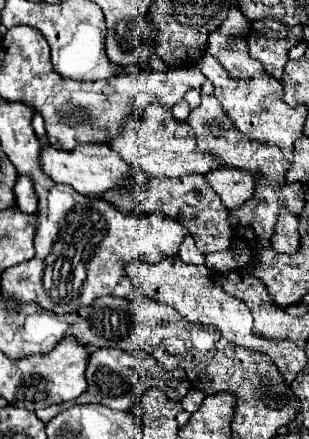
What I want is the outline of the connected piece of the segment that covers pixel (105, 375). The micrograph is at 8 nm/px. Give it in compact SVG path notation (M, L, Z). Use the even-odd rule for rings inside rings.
M95 349L91 353L89 365L87 365L87 381L89 381L89 389L75 401L67 401L55 407L47 407L47 409L39 409L35 411L35 415L43 421L49 423L51 417L59 415L61 411L73 407L73 403L99 403L105 405L109 409L117 409L117 411L129 411L139 397L149 389L147 385L151 385L151 377L147 375L147 371L143 371L143 351L121 351L121 349Z

